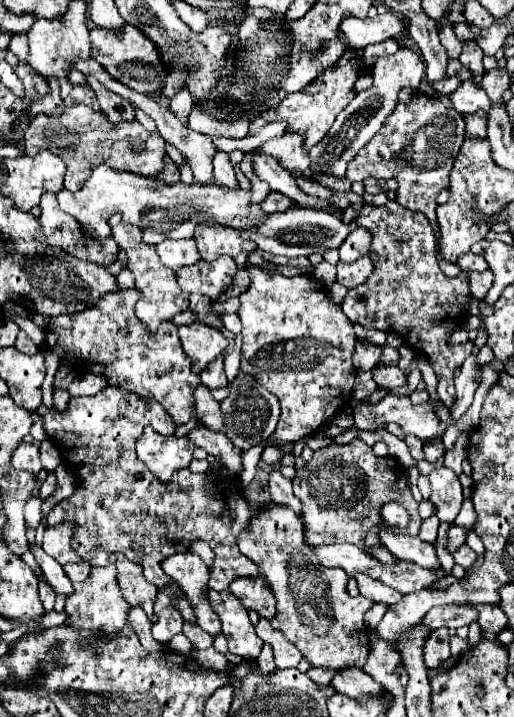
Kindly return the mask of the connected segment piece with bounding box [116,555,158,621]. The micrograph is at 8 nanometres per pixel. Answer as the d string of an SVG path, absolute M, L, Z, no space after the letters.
M120 555L116 561L116 569L118 569L118 585L122 591L122 597L126 599L128 605L132 607L142 607L146 611L146 615L156 621L154 615L154 601L156 601L156 593L158 587L154 583L148 583L142 575L142 569L134 563L130 563L124 555Z

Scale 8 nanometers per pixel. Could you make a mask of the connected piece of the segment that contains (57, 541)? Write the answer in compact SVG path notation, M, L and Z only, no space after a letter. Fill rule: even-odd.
M60 523L56 527L48 527L44 533L44 551L54 557L60 565L66 563L78 563L82 561L78 553L70 547L70 537L72 537L72 527L74 523Z

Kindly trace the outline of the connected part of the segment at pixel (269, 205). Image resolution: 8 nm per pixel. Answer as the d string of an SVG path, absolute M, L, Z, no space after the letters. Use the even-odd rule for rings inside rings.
M270 193L268 197L266 197L266 201L264 201L264 211L270 211L270 213L274 213L274 211L286 211L288 209L288 205L290 205L292 201L286 197L286 195L282 195L282 193Z

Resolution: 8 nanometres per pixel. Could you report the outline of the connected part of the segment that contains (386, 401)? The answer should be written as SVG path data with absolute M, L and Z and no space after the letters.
M388 393L382 401L378 401L374 405L370 405L366 401L358 401L352 409L352 415L354 415L356 429L360 429L360 431L380 431L388 423L398 423L406 435L414 435L422 443L430 443L440 435L440 419L438 419L438 413L436 413L436 405L434 403L414 405L408 395Z

